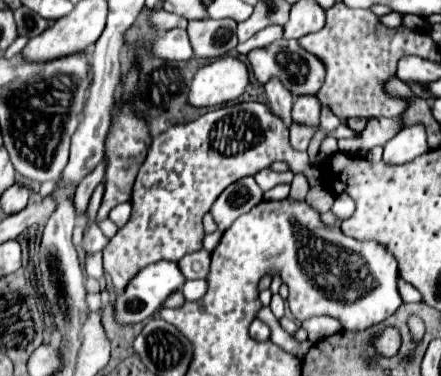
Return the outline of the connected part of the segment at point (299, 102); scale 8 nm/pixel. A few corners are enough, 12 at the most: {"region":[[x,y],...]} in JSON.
{"region":[[299,96],[293,122],[319,126],[321,104],[315,96]]}

